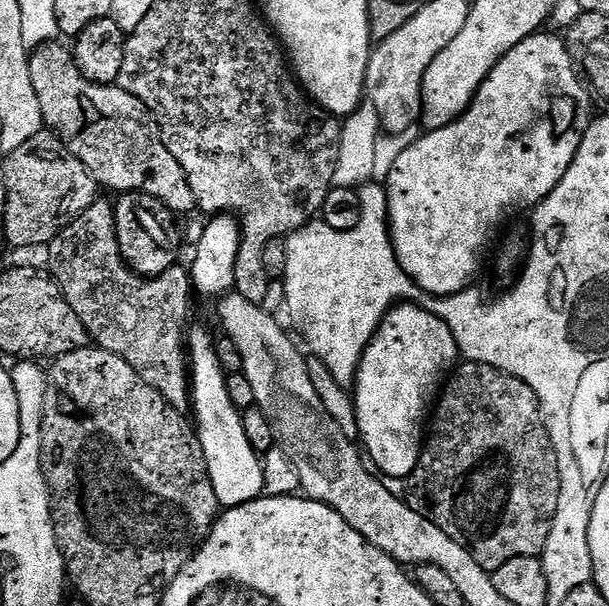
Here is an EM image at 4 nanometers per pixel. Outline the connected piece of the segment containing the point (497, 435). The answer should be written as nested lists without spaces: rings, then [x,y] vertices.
[[[466,361],[447,378],[432,419],[432,434],[425,440],[422,456],[408,480],[410,488],[404,492],[409,507],[444,529],[452,541],[464,545],[491,573],[512,557],[541,556],[560,501],[560,469],[536,393],[524,381],[492,365]]]

